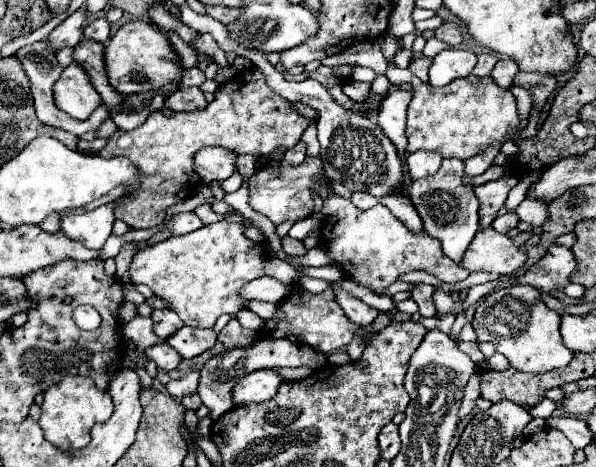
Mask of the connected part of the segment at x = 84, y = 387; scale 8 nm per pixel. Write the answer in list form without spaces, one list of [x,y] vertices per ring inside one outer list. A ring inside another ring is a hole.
[[[65,376],[61,382],[53,384],[45,392],[45,400],[41,404],[39,424],[45,430],[45,438],[61,448],[61,450],[77,450],[89,444],[89,430],[95,424],[107,422],[113,414],[113,400],[109,392],[103,392],[95,386],[93,380],[85,376]]]

